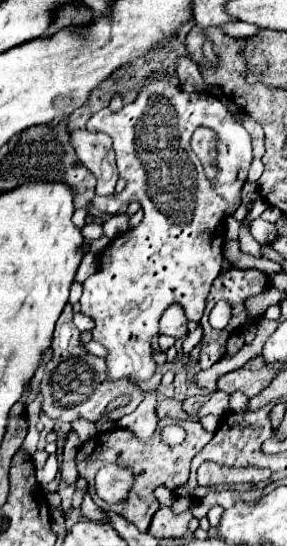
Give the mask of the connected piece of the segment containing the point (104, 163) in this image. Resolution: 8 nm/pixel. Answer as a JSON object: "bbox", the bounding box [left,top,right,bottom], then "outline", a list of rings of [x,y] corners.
{"bbox":[70,130,118,196],"outline":[[[72,130],[70,132],[72,148],[76,150],[76,156],[82,164],[86,164],[92,174],[96,176],[96,194],[108,196],[114,192],[114,186],[118,182],[118,170],[112,150],[112,140],[106,134],[100,132],[88,132],[88,130]]]}

